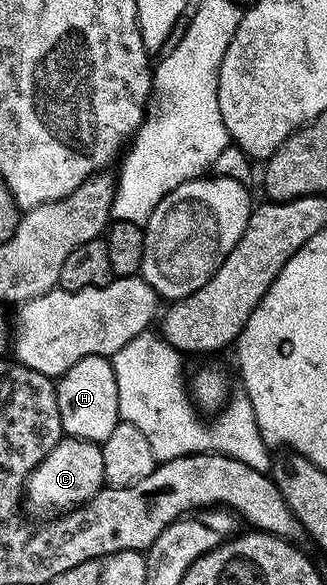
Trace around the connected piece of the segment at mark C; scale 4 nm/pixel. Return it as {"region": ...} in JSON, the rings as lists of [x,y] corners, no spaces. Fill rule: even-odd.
{"region":[[[62,437],[55,445],[55,449],[51,449],[51,453],[43,457],[41,464],[25,480],[23,497],[28,503],[28,510],[30,507],[33,511],[42,511],[47,517],[52,513],[64,513],[81,506],[104,486],[106,481],[101,444],[93,443],[90,439]]]}

